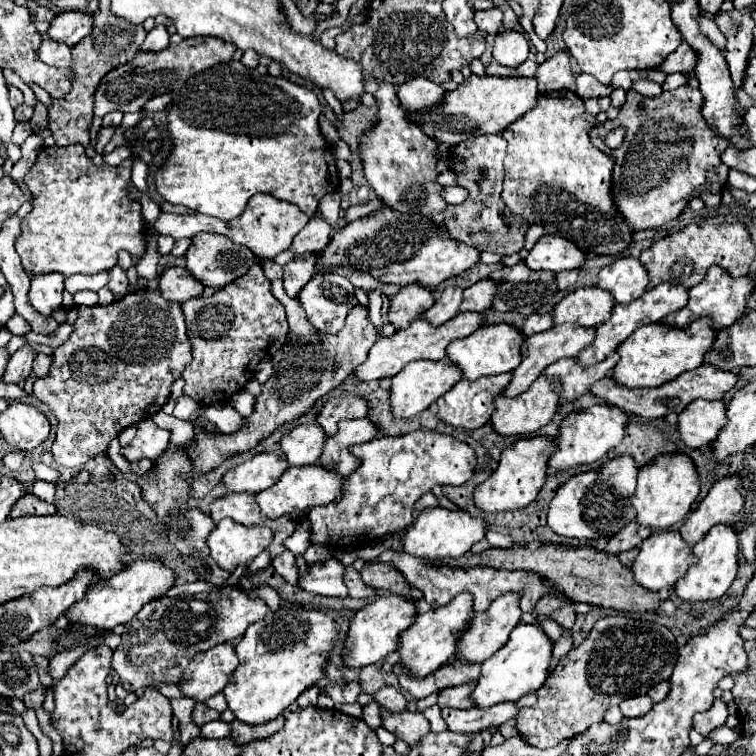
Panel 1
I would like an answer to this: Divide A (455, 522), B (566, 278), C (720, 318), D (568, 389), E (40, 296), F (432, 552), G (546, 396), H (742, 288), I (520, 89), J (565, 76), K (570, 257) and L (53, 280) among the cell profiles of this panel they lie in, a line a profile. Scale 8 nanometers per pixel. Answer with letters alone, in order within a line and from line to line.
A F
B
C H
D
E L
G
I
J
K

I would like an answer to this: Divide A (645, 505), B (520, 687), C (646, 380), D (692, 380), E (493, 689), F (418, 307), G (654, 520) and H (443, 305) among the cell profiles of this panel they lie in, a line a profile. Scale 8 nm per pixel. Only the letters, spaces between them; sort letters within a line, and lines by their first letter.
A G
B E
C
D
F
H

